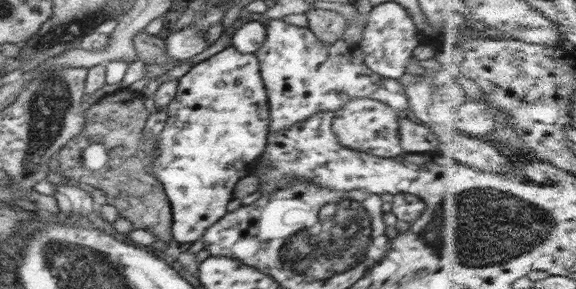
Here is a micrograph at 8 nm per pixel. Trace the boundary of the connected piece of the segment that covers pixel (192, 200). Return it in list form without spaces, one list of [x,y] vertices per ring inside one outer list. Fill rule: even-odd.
[[[233,46],[226,47],[222,51],[214,54],[212,57],[200,61],[192,68],[189,72],[186,72],[182,78],[178,79],[178,90],[176,96],[167,104],[167,119],[166,126],[159,132],[159,141],[157,142],[158,155],[155,156],[153,163],[151,164],[151,173],[156,177],[158,182],[164,187],[166,196],[169,198],[171,206],[171,229],[173,239],[179,243],[196,242],[202,238],[205,230],[212,226],[212,224],[219,222],[220,218],[223,218],[228,212],[226,205],[230,200],[233,199],[233,190],[235,184],[244,178],[247,174],[254,174],[257,165],[258,158],[264,152],[265,146],[267,145],[267,136],[269,135],[269,124],[270,124],[270,111],[267,92],[260,75],[260,67],[257,56],[255,53],[242,54],[238,52]]]

